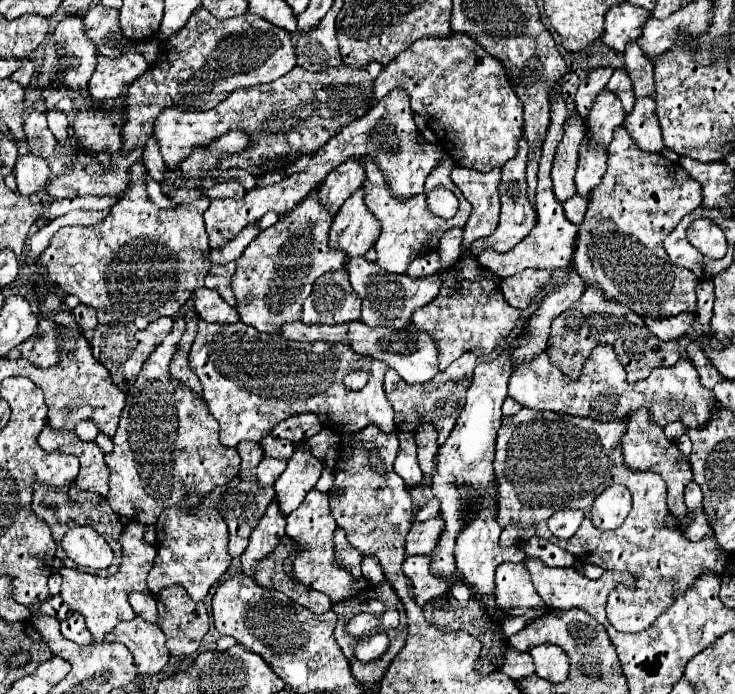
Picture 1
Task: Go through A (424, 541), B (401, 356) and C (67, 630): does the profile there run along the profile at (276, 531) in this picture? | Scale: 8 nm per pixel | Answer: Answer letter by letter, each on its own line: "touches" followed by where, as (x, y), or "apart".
A: apart
B: apart
C: apart

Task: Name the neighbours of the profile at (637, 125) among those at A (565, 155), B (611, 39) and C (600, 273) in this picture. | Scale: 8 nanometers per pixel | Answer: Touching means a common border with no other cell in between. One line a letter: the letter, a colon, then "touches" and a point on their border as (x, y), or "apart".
A: apart
B: apart
C: touches (635, 142)

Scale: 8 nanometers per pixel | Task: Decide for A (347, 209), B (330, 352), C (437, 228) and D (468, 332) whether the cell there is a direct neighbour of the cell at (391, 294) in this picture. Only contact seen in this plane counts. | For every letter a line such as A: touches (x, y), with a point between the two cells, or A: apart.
A: touches (356, 256)
B: apart
C: touches (387, 271)
D: touches (432, 300)

